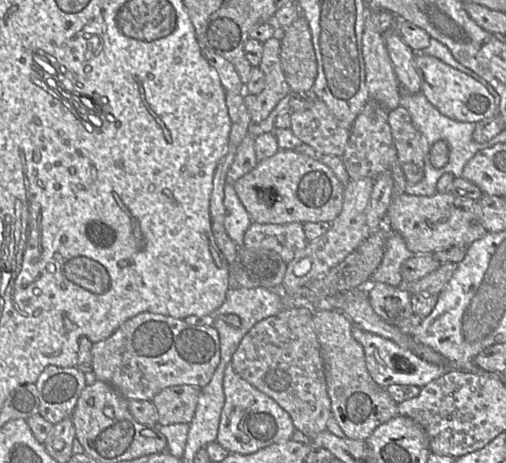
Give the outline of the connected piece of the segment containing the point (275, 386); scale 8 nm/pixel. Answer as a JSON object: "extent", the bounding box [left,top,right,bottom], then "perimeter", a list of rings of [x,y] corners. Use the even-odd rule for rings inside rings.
{"extent":[232,305,332,439],"perimeter":[[[309,305],[286,307],[256,323],[242,338],[232,356],[235,372],[285,410],[295,429],[309,439],[327,429],[332,416],[320,344],[312,325]]]}

